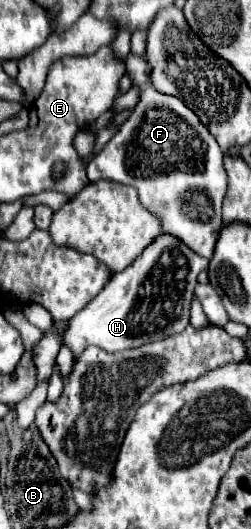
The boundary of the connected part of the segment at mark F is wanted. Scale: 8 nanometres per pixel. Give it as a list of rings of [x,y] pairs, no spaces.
[[[152,85],[140,91],[140,99],[132,109],[130,117],[118,127],[116,135],[104,145],[104,149],[86,167],[90,181],[110,179],[116,183],[132,185],[140,193],[140,203],[148,207],[152,215],[158,215],[162,231],[178,235],[198,255],[210,259],[218,233],[222,229],[222,199],[226,195],[226,171],[222,167],[222,151],[216,139],[200,123],[182,99],[156,91]]]

